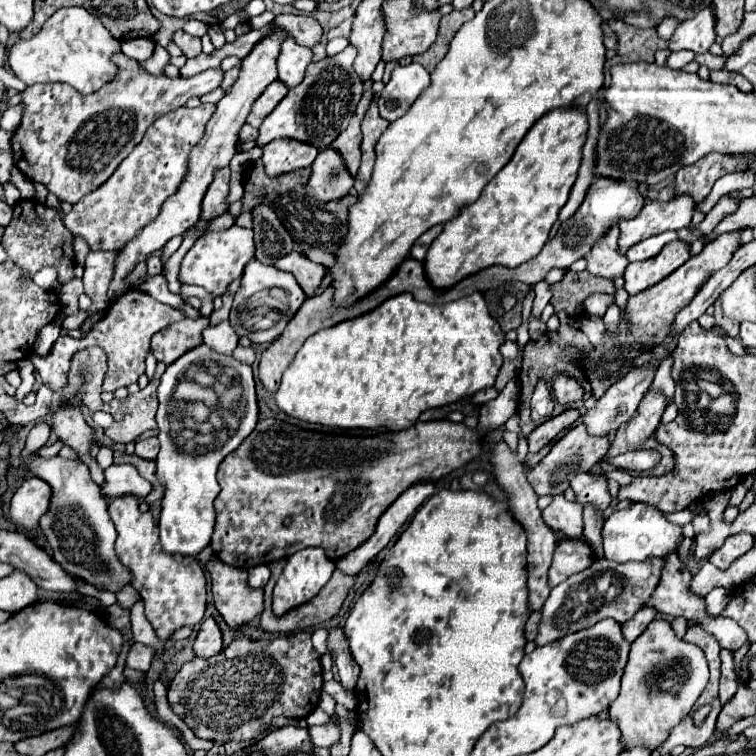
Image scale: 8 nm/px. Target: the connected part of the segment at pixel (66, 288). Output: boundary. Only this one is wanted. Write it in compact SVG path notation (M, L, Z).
M73 277L69 283L65 283L61 287L61 305L63 305L63 313L65 315L75 315L79 309L77 309L77 299L79 295L83 293L83 283L79 277Z

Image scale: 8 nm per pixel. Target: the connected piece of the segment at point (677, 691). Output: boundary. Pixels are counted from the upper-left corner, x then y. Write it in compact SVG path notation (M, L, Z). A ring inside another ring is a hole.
M655 619L645 633L631 643L629 661L621 677L621 693L609 707L609 717L621 729L625 749L643 745L649 749L661 747L671 729L685 717L709 681L707 661L703 651L675 637L665 619ZM677 665L683 665L683 677L677 677Z

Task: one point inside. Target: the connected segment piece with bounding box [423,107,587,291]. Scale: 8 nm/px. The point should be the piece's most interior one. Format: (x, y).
(510, 222)

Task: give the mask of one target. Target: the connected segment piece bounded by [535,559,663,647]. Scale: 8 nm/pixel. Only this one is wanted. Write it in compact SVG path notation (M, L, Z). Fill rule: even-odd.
M597 559L595 565L591 565L591 569L571 575L567 581L563 581L563 585L551 589L541 609L541 623L539 623L539 633L535 637L535 645L543 647L569 633L593 627L597 621L603 619L615 619L617 623L629 621L633 613L643 607L643 601L647 601L647 597L651 597L651 593L655 591L661 571L663 571L663 561L617 565L615 561L609 559L603 561Z

